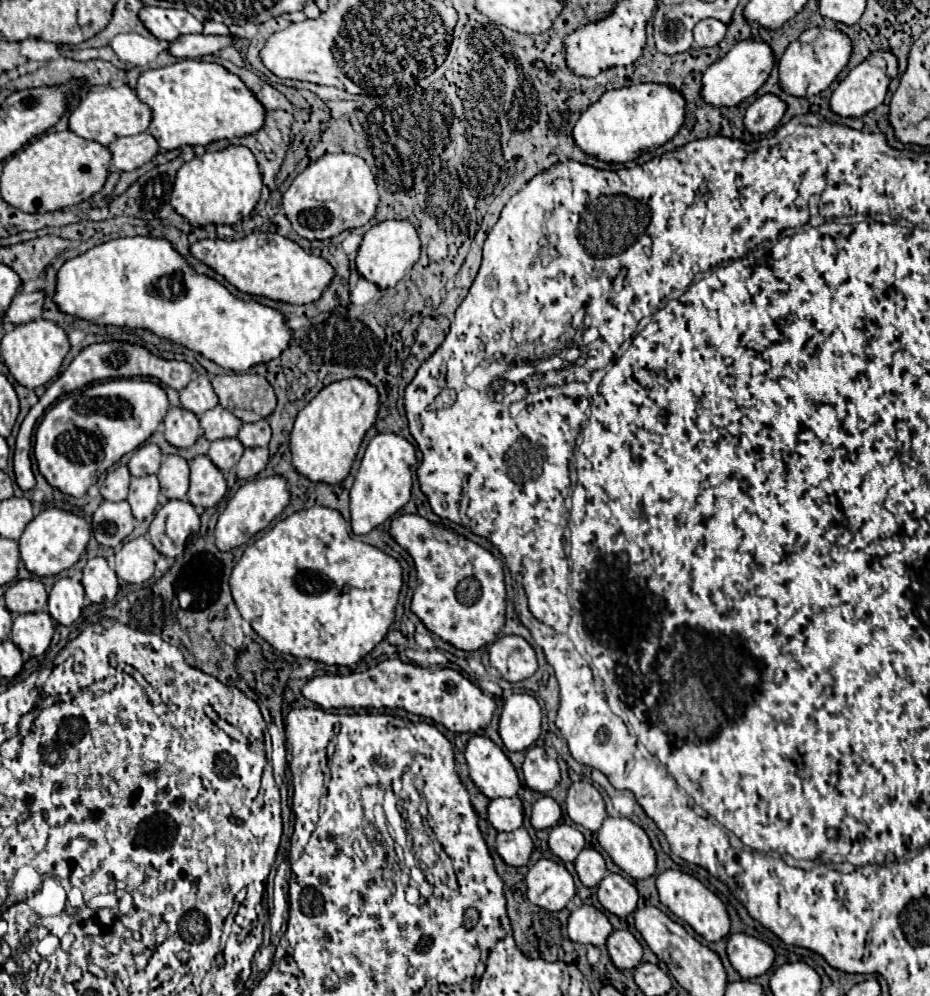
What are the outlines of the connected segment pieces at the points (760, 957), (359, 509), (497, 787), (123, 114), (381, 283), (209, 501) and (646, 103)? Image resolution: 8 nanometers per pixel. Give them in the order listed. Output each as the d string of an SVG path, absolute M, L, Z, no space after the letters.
M732 934L728 938L728 958L736 972L748 980L766 974L774 964L774 950L760 938L748 934Z
M378 434L370 440L360 462L360 470L354 478L354 486L350 490L354 534L368 534L372 528L384 524L390 516L394 516L410 500L414 464L416 450L406 438L398 434Z
M472 736L466 744L464 756L470 768L470 778L484 796L516 796L520 788L518 772L488 736Z
M96 86L90 92L82 94L78 106L70 112L70 130L82 138L108 146L110 142L114 142L120 136L132 136L132 134L146 132L150 126L150 120L152 120L152 110L148 104L144 104L138 98L134 88L130 88L130 86L120 86L120 88Z
M386 220L372 226L364 234L356 256L356 270L360 272L362 278L374 282L378 288L394 288L416 264L418 258L420 258L420 238L416 228L406 220Z
M196 456L190 464L190 490L188 500L192 506L212 508L226 494L226 480L222 472L208 460L208 456Z
M632 84L618 90L608 90L594 102L574 126L576 144L590 156L606 162L630 162L642 152L654 150L676 136L684 124L686 100L680 90L668 84Z

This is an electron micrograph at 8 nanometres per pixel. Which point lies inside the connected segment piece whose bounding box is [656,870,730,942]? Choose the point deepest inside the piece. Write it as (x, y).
(686, 896)

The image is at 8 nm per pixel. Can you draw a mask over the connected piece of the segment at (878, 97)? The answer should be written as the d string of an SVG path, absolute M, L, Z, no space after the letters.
M892 50L874 52L862 64L852 68L850 74L838 84L838 88L834 90L834 94L830 98L830 106L840 116L860 118L860 116L864 116L866 112L874 110L878 104L884 102L886 92L888 92L888 84L896 76L898 76L898 58L894 56L894 52Z

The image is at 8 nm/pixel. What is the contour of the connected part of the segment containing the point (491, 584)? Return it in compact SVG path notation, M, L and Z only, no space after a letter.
M418 514L396 516L390 524L394 540L414 558L420 586L412 596L412 612L424 626L460 650L478 650L492 642L506 622L506 586L502 562L476 542L446 532L446 542L434 538L434 526Z

